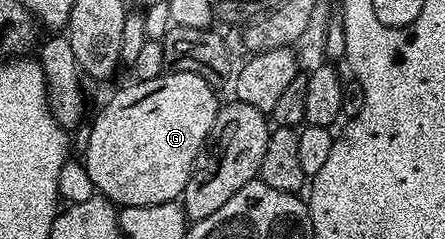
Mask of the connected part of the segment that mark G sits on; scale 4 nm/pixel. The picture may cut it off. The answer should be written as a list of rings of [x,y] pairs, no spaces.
[[[165,71],[154,79],[133,80],[131,84],[118,90],[93,119],[82,164],[86,167],[97,194],[108,198],[117,207],[142,207],[150,203],[177,200],[183,194],[196,157],[204,148],[204,142],[214,127],[214,119],[222,104],[221,98],[216,98],[217,90],[206,83],[202,75]]]

